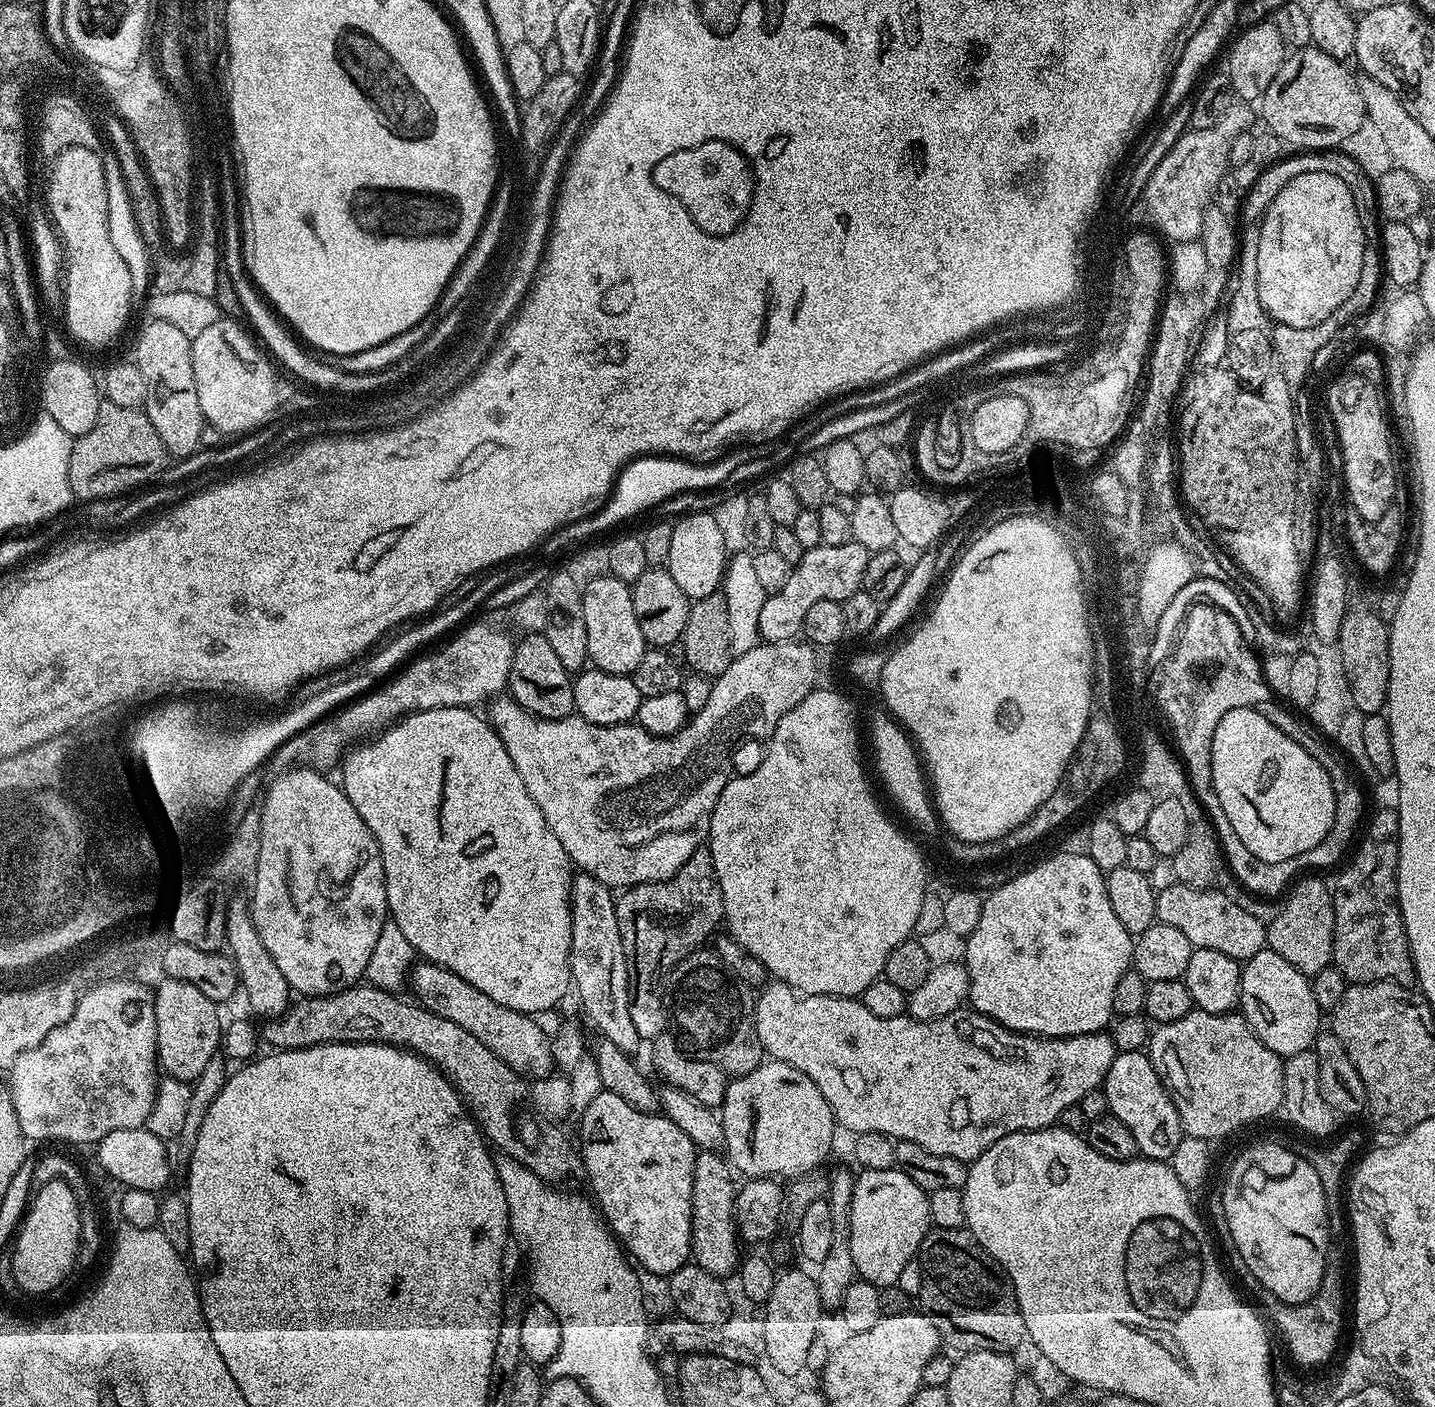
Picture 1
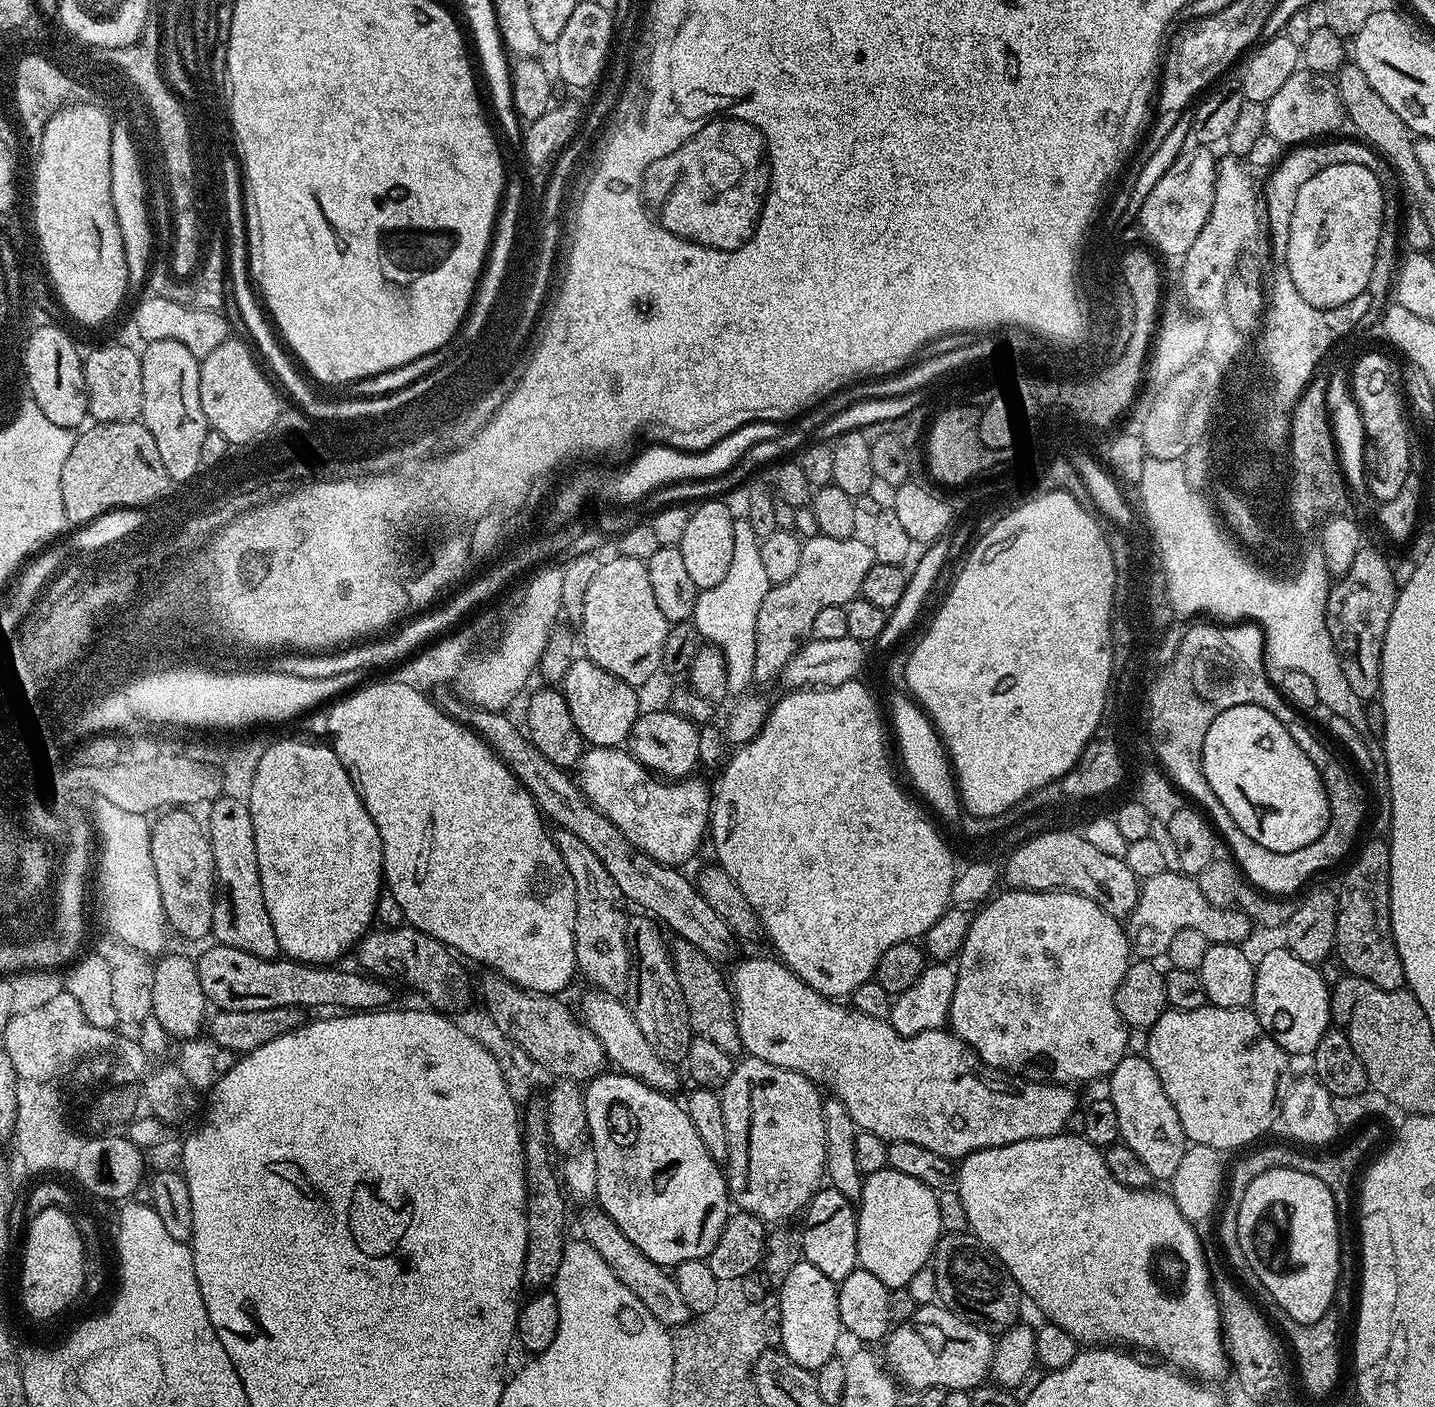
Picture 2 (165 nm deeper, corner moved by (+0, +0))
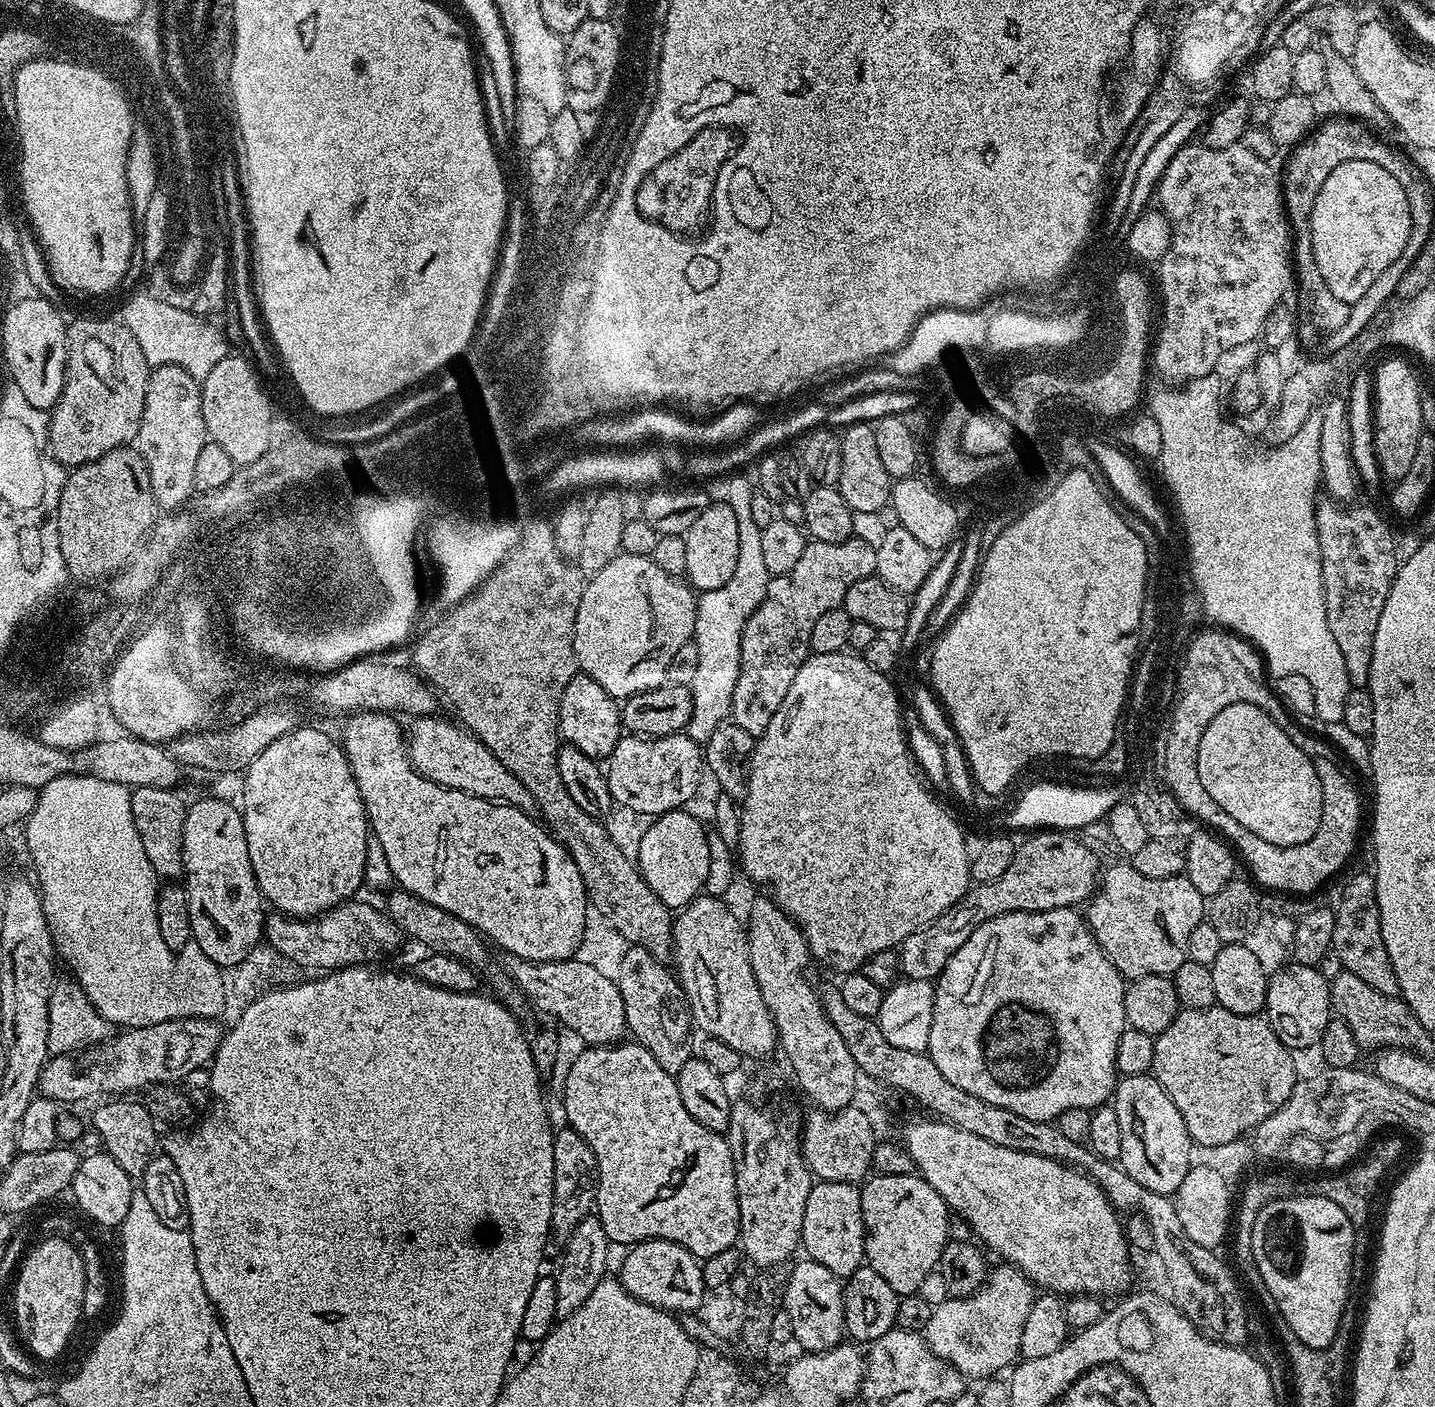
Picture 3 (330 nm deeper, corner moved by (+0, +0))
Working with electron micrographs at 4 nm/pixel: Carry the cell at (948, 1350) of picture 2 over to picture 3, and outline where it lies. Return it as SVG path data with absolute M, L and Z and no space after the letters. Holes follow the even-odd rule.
M1007 1262L999 1266L1001 1268L993 1267L989 1271L984 1287L973 1296L958 1296L935 1305L922 1333L930 1350L950 1362L965 1378L995 1377L1003 1368L1011 1369L1020 1356L1022 1326L1026 1326L1026 1318L1030 1318L1030 1306L1038 1292L1015 1266Z

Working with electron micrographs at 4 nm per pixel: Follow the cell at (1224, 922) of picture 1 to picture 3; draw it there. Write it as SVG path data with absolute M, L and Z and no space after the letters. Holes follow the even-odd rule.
M1112 862L1103 869L1098 887L1091 900L1087 901L1086 919L1088 928L1094 934L1098 946L1110 958L1120 975L1129 981L1143 976L1171 977L1173 972L1188 959L1190 930L1198 926L1206 916L1206 897L1194 890L1187 876L1181 874L1174 878L1142 878L1131 863Z

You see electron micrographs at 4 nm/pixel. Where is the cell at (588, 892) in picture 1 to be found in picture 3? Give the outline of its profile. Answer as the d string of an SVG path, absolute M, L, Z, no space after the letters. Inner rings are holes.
M439 715L417 716L406 728L408 758L413 768L430 782L454 790L462 790L483 800L495 800L497 804L512 804L529 814L537 811L536 799L522 786L522 782L486 747L459 723L439 720Z

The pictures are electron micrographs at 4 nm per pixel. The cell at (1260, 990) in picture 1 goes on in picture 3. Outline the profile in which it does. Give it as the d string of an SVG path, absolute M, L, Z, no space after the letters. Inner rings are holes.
M1289 963L1280 971L1271 973L1268 993L1264 1003L1268 1024L1278 1034L1286 1047L1293 1050L1319 1045L1322 1030L1333 1019L1332 994L1330 982L1322 978L1319 967L1311 968L1305 964Z

